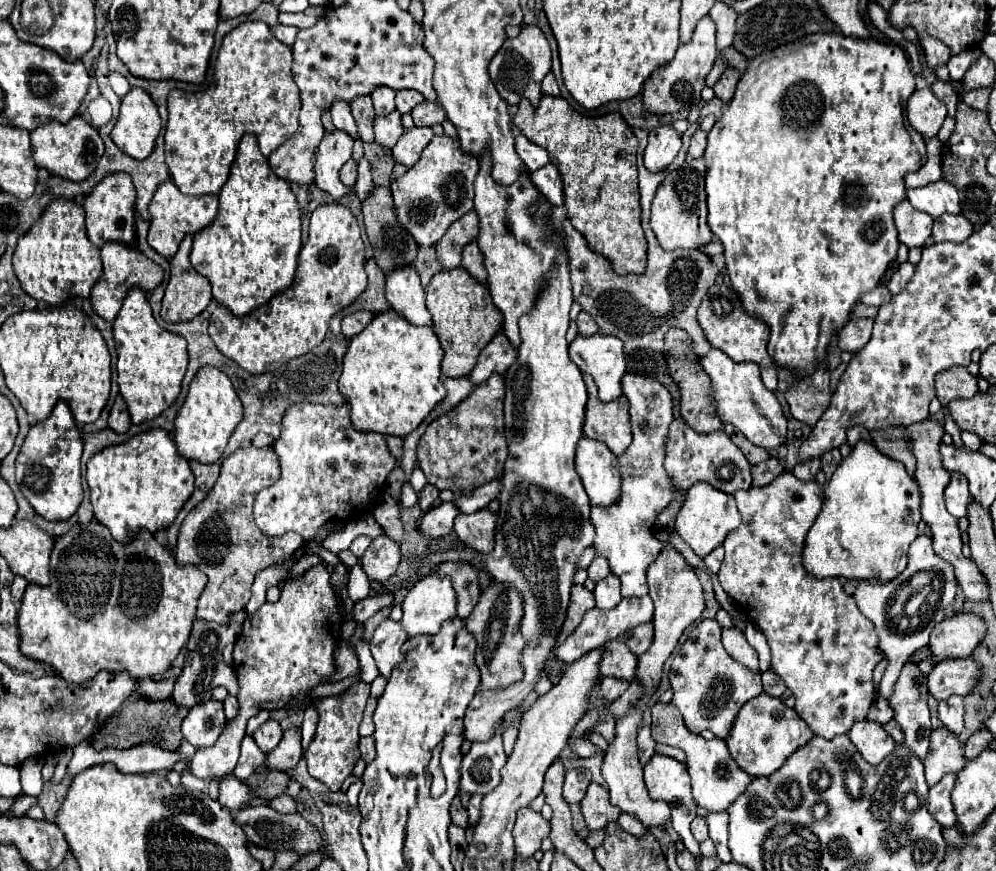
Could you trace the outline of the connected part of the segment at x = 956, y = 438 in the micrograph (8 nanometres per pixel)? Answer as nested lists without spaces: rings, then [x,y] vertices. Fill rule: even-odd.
[[[946,406],[942,407],[944,413],[944,429],[946,433],[952,435],[954,446],[957,448],[962,448],[964,446],[961,437],[959,427],[956,425],[952,419],[949,410]]]

